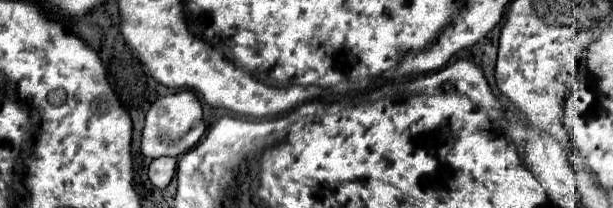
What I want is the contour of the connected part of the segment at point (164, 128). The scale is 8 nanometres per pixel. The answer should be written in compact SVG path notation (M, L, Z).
M180 91L166 97L160 97L156 103L152 103L150 111L146 113L146 125L142 133L142 155L156 159L162 155L178 157L192 149L198 139L204 135L206 125L202 121L202 105L196 99L192 91Z

